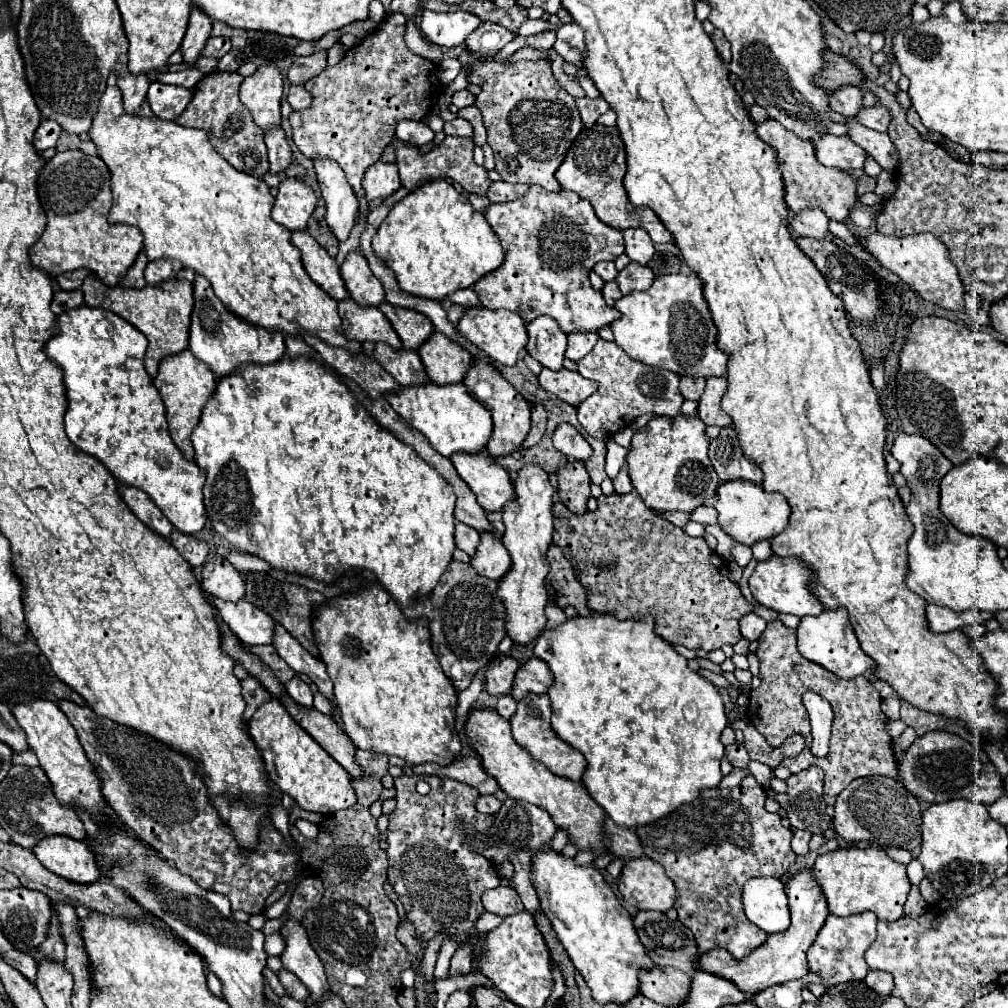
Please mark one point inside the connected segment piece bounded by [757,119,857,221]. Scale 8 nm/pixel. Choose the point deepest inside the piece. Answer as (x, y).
(808, 183)

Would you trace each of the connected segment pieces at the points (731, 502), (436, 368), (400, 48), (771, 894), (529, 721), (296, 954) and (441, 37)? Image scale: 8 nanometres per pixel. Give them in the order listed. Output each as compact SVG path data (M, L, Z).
M749 481L721 483L717 489L717 501L713 507L717 511L717 521L721 529L737 543L743 543L743 545L753 545L757 541L779 535L787 527L787 519L791 515L791 509L785 497L781 497L781 493L767 493L759 485Z
M433 331L431 337L417 349L429 379L437 385L461 383L465 371L471 367L471 355L457 341Z
M393 13L379 29L369 33L361 45L351 47L337 65L325 67L317 77L309 79L305 89L313 95L311 105L293 111L289 117L293 143L305 157L313 159L313 151L319 151L323 157L341 165L349 185L357 193L359 219L369 213L369 201L365 201L365 191L361 189L365 169L377 163L385 147L391 145L399 121L421 121L427 117L441 87L435 63L411 53L403 35L405 17Z
M753 877L741 891L747 919L765 933L781 933L789 927L785 885L773 877Z
M527 695L527 697L523 697L517 703L515 715L509 719L511 729L513 729L513 737L515 737L515 741L519 745L529 749L533 759L541 761L549 771L579 783L581 775L583 775L583 771L587 767L587 761L585 761L585 757L575 747L569 747L563 739L559 739L555 735L555 731L551 729L549 717L551 717L551 701L549 701L547 695Z
M287 919L279 933L285 941L285 951L281 953L283 967L295 973L307 985L311 993L311 1001L319 1003L321 995L329 991L329 983L321 959L309 945L303 925L297 919Z
M423 11L419 29L429 43L435 43L439 47L459 47L463 45L465 37L479 25L481 25L479 17L467 11L455 11L455 13Z

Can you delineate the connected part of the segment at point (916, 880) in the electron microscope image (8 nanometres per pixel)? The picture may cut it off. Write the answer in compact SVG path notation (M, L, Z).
M917 857L907 865L907 875L909 875L911 885L919 885L919 883L921 883L921 879L925 877L925 875L923 875L923 867L921 867L921 863L919 863L919 859L917 859Z

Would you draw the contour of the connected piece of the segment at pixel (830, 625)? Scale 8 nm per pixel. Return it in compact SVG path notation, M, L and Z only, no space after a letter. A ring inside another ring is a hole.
M825 609L821 615L803 617L797 627L797 637L799 637L799 653L805 659L835 673L837 677L851 679L863 673L871 673L875 669L875 661L861 651L857 635L853 633L853 627L849 625L849 617L845 609L835 609L835 611Z

